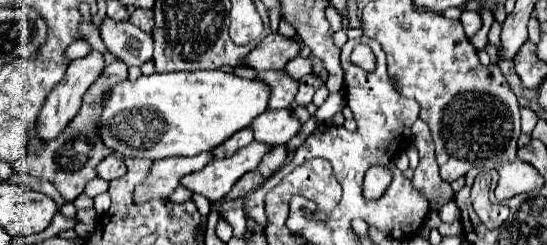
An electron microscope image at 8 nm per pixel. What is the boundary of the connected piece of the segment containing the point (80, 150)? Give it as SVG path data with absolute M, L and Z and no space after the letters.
M114 60L110 66L106 66L102 70L102 74L98 76L98 80L88 88L88 92L82 98L82 106L80 112L68 122L68 126L52 140L40 140L38 134L38 124L34 124L28 130L28 146L26 146L26 158L16 162L16 170L18 172L26 172L32 176L40 176L40 178L48 178L58 192L62 194L64 200L72 202L78 194L82 194L84 186L96 178L96 166L110 154L114 154L114 150L110 150L104 140L100 138L100 116L102 116L102 106L104 106L104 98L108 98L108 92L118 84L124 82L128 78L128 68L120 62Z

